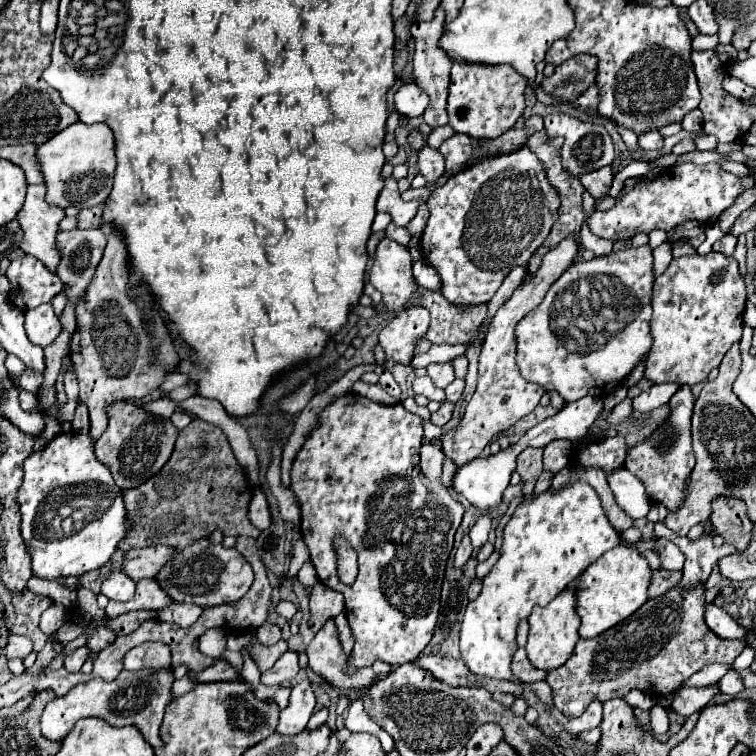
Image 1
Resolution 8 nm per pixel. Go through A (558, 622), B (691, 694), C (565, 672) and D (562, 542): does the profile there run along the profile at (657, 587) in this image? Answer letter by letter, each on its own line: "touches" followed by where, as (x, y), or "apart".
A: apart
B: apart
C: touches (665, 592)
D: apart

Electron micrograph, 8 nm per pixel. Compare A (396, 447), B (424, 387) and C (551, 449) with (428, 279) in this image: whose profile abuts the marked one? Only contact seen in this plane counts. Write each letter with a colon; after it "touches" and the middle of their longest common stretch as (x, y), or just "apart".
A: apart
B: apart
C: apart

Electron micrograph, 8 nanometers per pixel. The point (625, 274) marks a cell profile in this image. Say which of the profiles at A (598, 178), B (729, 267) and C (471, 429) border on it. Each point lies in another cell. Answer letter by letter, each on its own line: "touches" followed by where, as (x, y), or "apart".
A: apart
B: touches (651, 316)
C: touches (521, 319)

